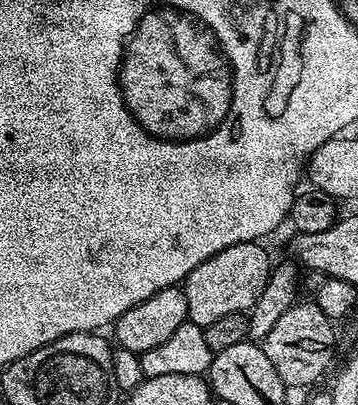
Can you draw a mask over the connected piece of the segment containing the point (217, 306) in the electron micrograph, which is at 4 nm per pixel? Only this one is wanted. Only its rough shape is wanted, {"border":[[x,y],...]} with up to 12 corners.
{"border":[[259,242],[202,261],[184,280],[188,322],[251,311],[274,263]]}

